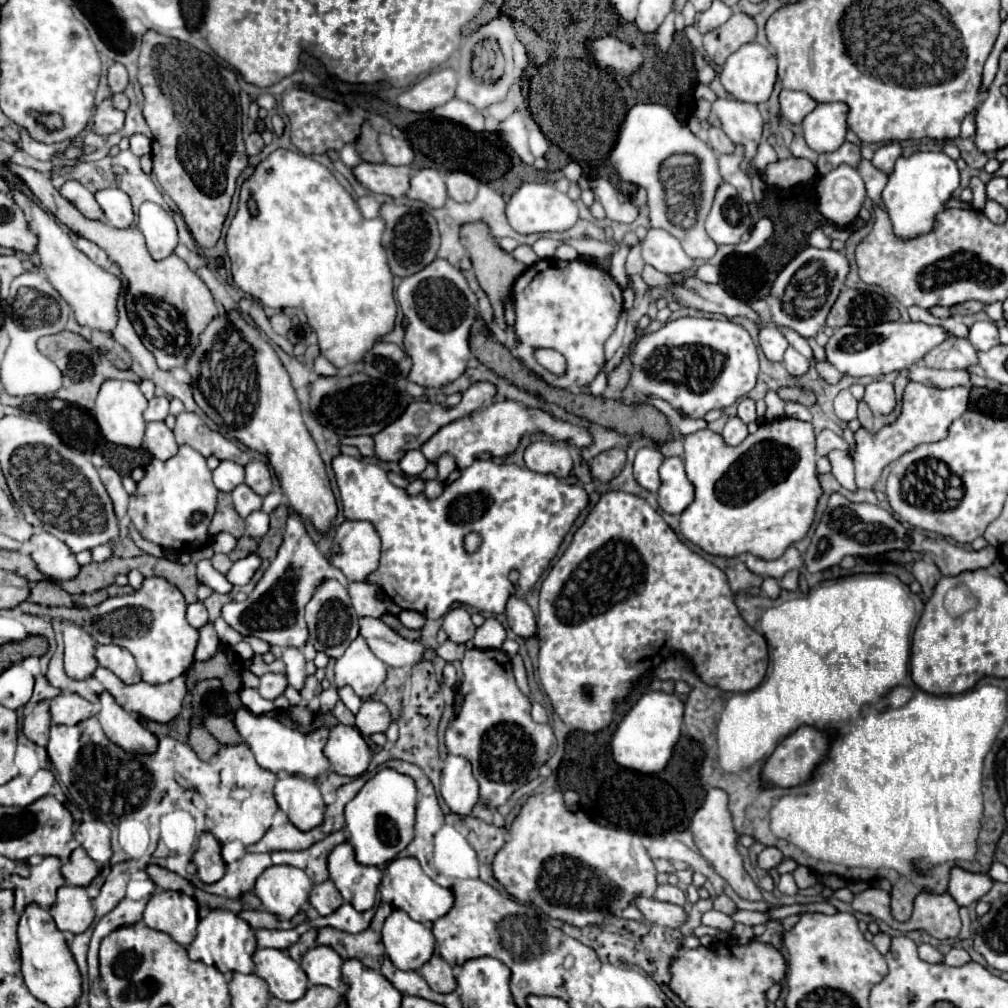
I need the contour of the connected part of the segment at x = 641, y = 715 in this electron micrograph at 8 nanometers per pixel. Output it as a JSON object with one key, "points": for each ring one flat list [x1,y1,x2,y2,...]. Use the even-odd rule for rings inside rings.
{"points":[[662,691,644,693,632,709,622,717,614,735,612,735,612,757,618,765,626,769,634,769,640,773,658,773,666,767,672,757,672,749,680,739,682,729,682,711,684,703,676,695,668,695]]}

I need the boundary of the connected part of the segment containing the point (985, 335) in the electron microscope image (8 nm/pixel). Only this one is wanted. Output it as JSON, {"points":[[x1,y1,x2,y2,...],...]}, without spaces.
{"points":[[976,321,968,329,968,343,976,347,978,351,988,351,1000,343,998,339,998,327,994,321]]}

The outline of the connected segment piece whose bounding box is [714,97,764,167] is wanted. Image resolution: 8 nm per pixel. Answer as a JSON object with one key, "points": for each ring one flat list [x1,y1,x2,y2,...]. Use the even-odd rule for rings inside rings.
{"points":[[716,99,714,111,722,123,724,133,734,141,744,145,744,167,754,159,760,145,764,121,756,105,738,99]]}

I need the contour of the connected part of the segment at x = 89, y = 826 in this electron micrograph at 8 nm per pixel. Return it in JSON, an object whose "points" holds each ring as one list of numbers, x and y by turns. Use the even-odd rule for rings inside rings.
{"points":[[88,815,81,821,78,829,76,841,86,849,86,853,96,861,96,863,108,863,112,857,110,849,110,829,100,819,94,819]]}

